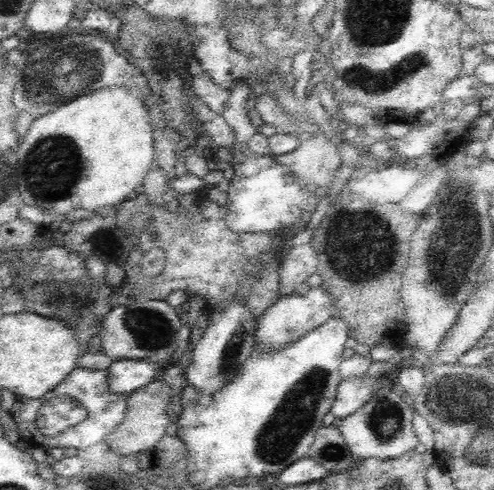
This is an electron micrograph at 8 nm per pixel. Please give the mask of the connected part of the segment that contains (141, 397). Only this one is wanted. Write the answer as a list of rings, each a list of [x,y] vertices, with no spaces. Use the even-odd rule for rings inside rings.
[[[153,380],[143,388],[129,394],[123,422],[119,426],[115,426],[113,432],[107,434],[104,439],[111,452],[117,452],[121,457],[129,457],[137,452],[143,452],[143,450],[152,452],[155,445],[166,435],[167,426],[170,424],[167,404],[171,402],[174,394],[172,388],[162,380]]]

